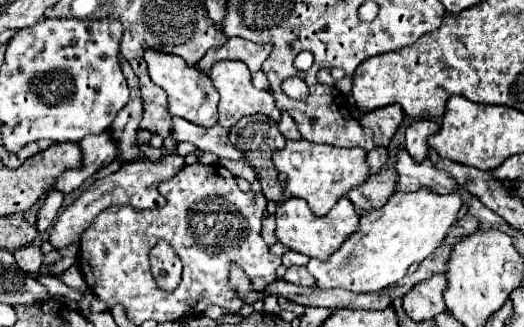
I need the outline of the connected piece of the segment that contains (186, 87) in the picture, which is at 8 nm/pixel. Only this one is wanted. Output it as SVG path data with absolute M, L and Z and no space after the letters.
M146 50L144 54L146 62L148 62L148 72L154 84L162 86L168 94L168 110L172 116L184 118L196 126L204 126L210 128L216 124L218 120L218 92L212 86L212 80L208 76L204 76L196 66L186 66L186 62L180 56L172 56L172 54L162 54L156 50Z

